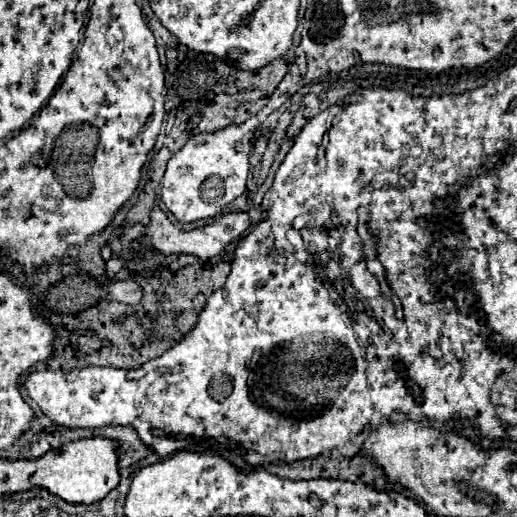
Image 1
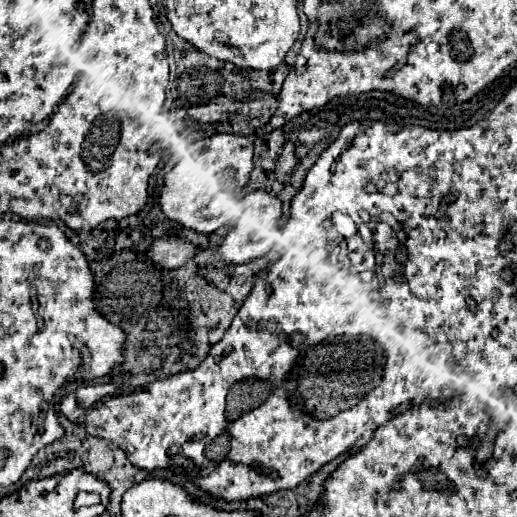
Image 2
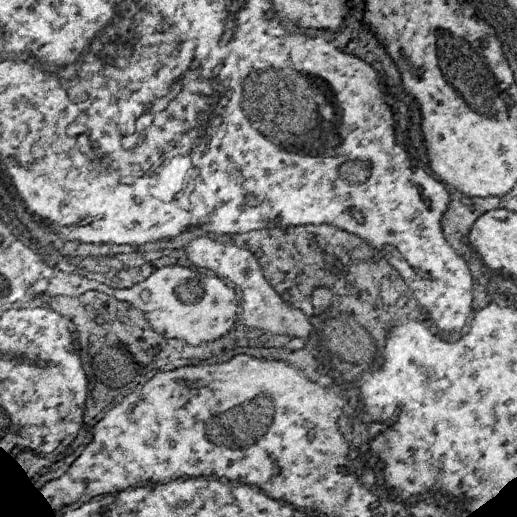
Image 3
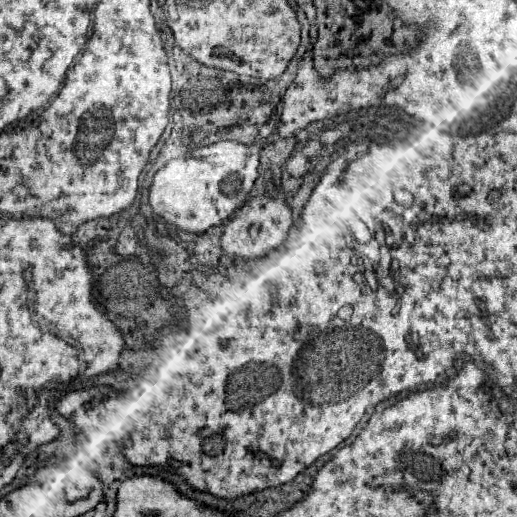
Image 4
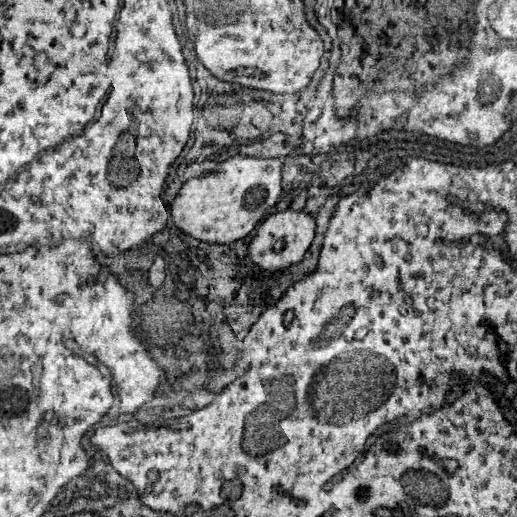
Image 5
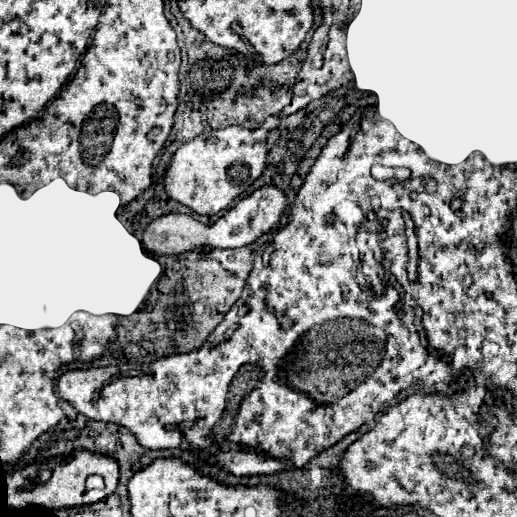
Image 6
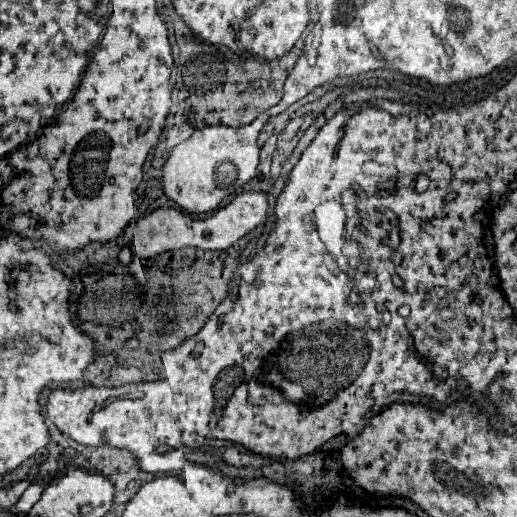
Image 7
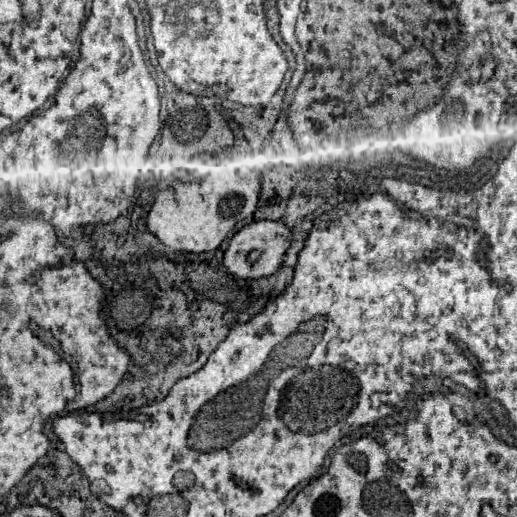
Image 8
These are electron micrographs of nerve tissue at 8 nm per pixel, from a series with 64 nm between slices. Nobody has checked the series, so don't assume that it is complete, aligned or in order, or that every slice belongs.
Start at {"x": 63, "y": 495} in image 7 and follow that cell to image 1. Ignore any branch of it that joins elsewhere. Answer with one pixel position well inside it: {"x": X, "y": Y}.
{"x": 84, "y": 472}

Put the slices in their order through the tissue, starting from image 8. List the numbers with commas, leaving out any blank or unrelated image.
8, 5, 4, 2, 6, 7, 3, 1

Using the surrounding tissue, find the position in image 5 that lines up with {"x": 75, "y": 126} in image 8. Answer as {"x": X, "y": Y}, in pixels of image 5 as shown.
{"x": 123, "y": 137}

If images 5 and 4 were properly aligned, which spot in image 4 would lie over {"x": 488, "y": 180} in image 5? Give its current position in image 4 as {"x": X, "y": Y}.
{"x": 476, "y": 154}

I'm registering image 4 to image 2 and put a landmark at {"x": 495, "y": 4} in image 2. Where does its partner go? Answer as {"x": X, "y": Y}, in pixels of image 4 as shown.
{"x": 497, "y": 13}

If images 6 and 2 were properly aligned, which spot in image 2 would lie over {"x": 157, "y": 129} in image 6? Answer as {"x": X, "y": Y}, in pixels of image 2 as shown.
{"x": 158, "y": 144}

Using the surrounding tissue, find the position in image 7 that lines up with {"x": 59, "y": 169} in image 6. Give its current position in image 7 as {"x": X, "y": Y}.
{"x": 53, "y": 193}

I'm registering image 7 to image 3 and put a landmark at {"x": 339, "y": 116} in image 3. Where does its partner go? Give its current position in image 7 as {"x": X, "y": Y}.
{"x": 279, "y": 400}

